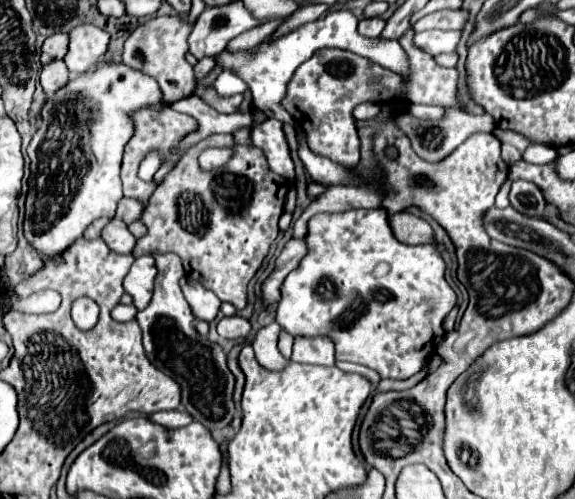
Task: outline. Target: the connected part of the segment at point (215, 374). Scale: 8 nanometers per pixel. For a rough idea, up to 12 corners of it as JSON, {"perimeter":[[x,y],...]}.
{"perimeter":[[156,253],[152,303],[138,311],[146,357],[176,379],[210,431],[234,415],[234,375],[202,339],[178,255]]}

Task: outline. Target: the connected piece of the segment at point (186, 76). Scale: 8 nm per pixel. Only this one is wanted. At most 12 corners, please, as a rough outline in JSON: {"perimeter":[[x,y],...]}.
{"perimeter":[[152,17],[124,43],[122,61],[158,79],[164,101],[196,87],[186,61],[192,25]]}

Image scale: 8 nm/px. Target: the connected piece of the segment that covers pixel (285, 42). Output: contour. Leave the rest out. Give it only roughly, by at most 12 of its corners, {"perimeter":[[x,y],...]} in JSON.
{"perimeter":[[346,9],[274,41],[214,59],[250,87],[254,107],[292,125],[280,107],[300,63],[326,47],[406,73],[394,39],[358,33]]}

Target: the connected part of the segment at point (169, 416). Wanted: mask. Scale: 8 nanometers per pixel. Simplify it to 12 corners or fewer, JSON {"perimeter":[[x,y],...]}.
{"perimeter":[[156,411],[150,421],[178,429],[192,419],[186,411]]}

